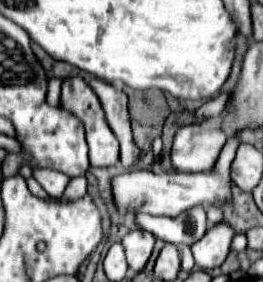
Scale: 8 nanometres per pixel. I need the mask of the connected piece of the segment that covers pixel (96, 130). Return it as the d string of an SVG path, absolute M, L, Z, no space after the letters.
M71 77L63 81L61 107L79 117L87 131L89 161L93 167L113 167L119 163L119 141L107 125L103 107L93 89L81 79Z

